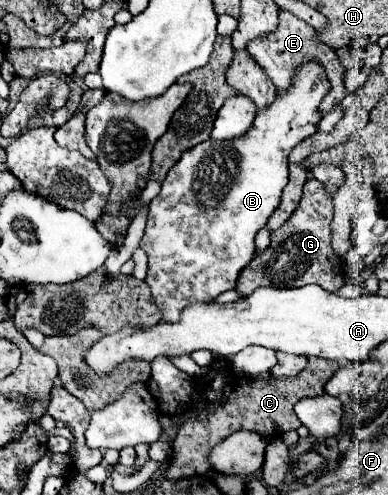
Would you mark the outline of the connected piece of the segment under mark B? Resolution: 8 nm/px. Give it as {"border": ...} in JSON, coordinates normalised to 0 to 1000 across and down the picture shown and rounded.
{"border":[[[822,125],[771,133],[735,186],[714,186],[709,206],[662,222],[652,255],[616,279],[549,283],[482,303],[472,319],[430,347],[410,392],[384,412],[384,440],[358,501],[384,517],[374,570],[389,582],[394,606],[420,630],[425,651],[456,651],[466,626],[492,610],[544,610],[570,590],[601,586],[621,545],[647,529],[657,509],[657,473],[683,461],[693,436],[724,408],[724,388],[740,376],[740,315],[791,275],[817,267],[827,242],[822,210],[848,186],[848,162]]]}

